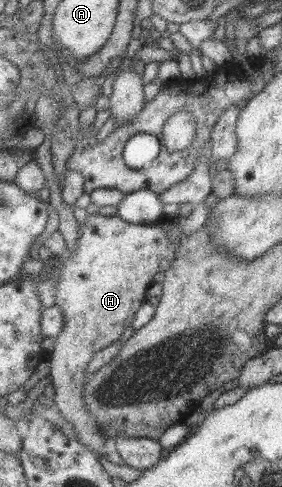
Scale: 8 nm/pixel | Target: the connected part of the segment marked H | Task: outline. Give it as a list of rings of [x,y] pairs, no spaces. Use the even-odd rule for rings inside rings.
[[[99,213],[89,215],[86,222],[79,224],[78,245],[68,259],[60,259],[55,271],[48,279],[58,279],[55,294],[55,304],[62,308],[64,328],[58,334],[55,348],[50,352],[51,383],[54,385],[56,409],[72,423],[77,440],[95,454],[106,455],[107,438],[96,426],[95,417],[87,410],[83,402],[83,387],[90,381],[91,374],[87,372],[89,361],[97,351],[114,343],[122,333],[132,326],[136,312],[144,303],[144,295],[154,282],[156,273],[166,272],[177,256],[177,239],[170,233],[168,225],[157,223],[140,224],[128,223],[116,216],[106,216]]]

